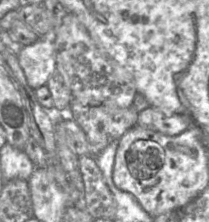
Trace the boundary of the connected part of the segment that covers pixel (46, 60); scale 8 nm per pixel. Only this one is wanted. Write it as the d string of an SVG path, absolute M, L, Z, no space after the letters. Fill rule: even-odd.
M40 37L35 43L23 46L17 56L28 85L33 90L46 85L57 69L51 37Z

